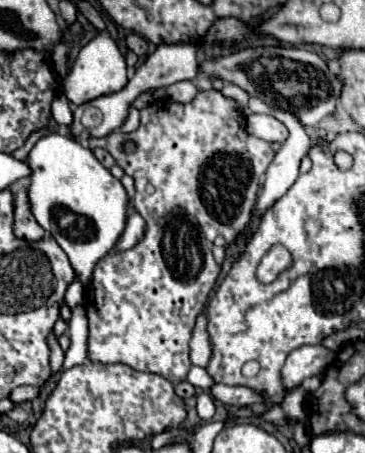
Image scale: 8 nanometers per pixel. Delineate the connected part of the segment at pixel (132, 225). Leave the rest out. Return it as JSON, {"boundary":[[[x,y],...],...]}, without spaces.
{"boundary":[[[131,212],[129,218],[127,218],[127,226],[125,226],[125,232],[123,236],[119,238],[115,250],[129,250],[133,248],[145,234],[145,220],[141,218],[141,214],[137,212]]]}

